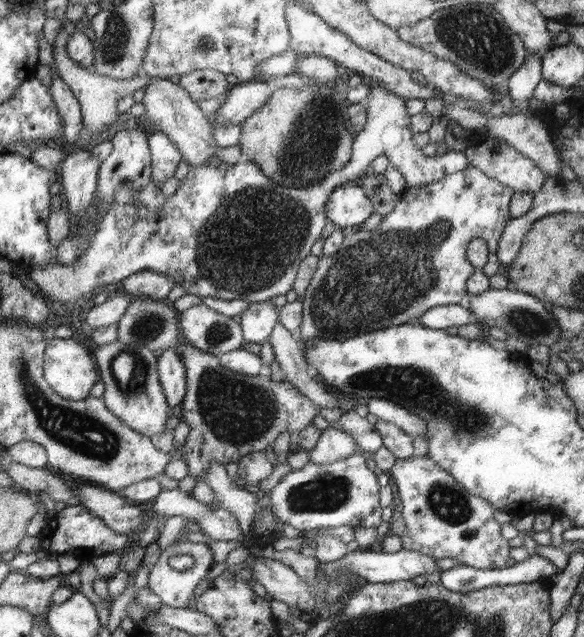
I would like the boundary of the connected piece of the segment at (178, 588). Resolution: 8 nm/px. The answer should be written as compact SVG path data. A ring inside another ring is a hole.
M180 542L180 544L172 544L170 548L162 551L160 554L159 562L156 562L151 568L151 572L148 577L148 588L154 594L158 595L162 604L172 606L172 608L192 609L194 606L190 604L190 600L194 598L194 588L196 584L206 576L206 572L210 572L212 568L212 552L210 552L210 545L208 544L194 544L194 542ZM175 555L190 555L194 559L194 564L190 570L184 572L175 572L171 569L170 565L166 561Z

